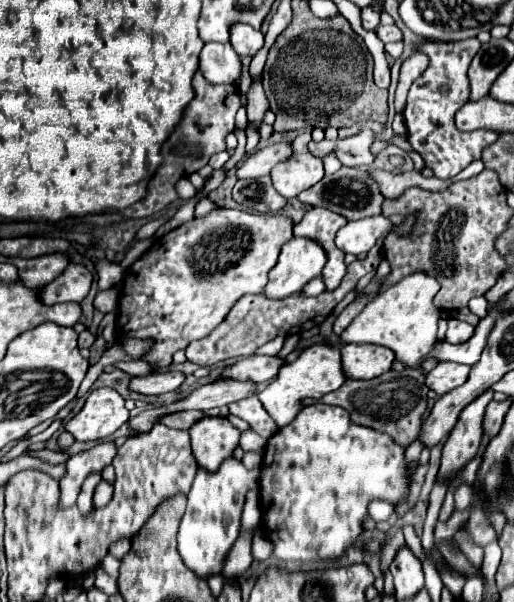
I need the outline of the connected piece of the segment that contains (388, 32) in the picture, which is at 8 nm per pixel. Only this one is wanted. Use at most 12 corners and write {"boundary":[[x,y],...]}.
{"boundary":[[396,24],[378,26],[376,34],[384,44],[402,40]]}

